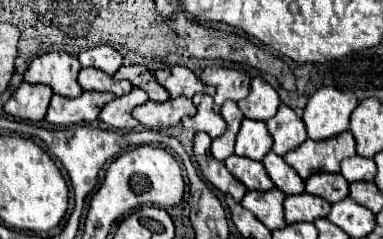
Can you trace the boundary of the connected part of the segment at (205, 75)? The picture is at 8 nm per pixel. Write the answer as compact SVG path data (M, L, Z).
M219 66L205 68L199 78L203 84L213 84L217 88L215 110L219 110L225 100L233 100L233 102L245 100L251 90L249 74L233 68L219 68Z

